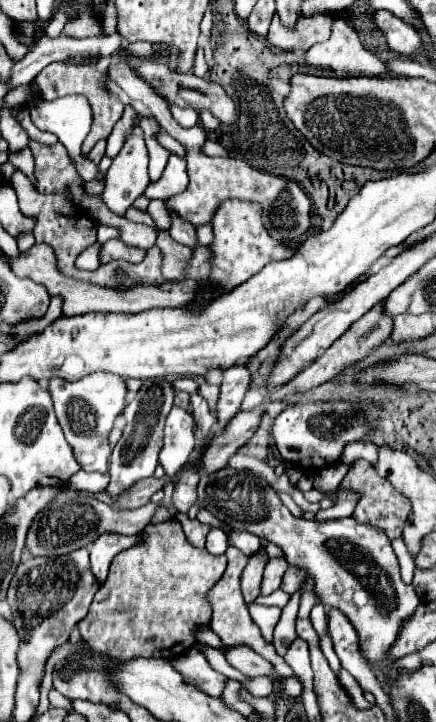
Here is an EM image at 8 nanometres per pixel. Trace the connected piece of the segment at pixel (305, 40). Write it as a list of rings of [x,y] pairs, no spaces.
[[[274,13],[266,41],[284,51],[308,51],[314,43],[322,43],[330,37],[334,19],[336,13],[316,13],[312,17],[300,15],[294,27],[286,27],[282,25],[278,13]]]

